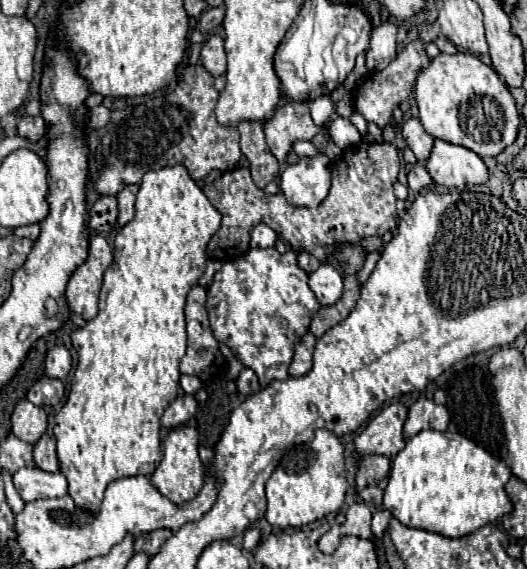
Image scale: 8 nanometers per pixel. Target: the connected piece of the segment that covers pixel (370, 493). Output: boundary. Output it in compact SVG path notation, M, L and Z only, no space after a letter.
M369 486L369 488L365 488L361 492L361 498L365 502L377 502L377 508L381 508L381 504L383 504L383 490L379 486Z

